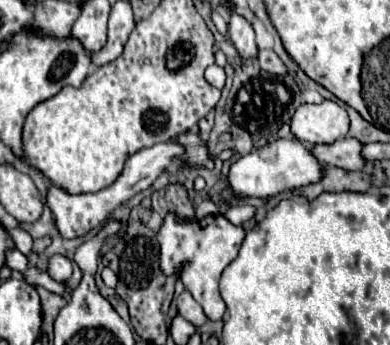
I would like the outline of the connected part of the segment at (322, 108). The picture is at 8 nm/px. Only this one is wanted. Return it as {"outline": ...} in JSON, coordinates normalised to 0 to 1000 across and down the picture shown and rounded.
{"outline":[[[849,290],[823,301],[772,301],[746,348],[746,383],[762,406],[792,417],[854,417],[859,406],[885,400],[890,377],[890,325]]]}

